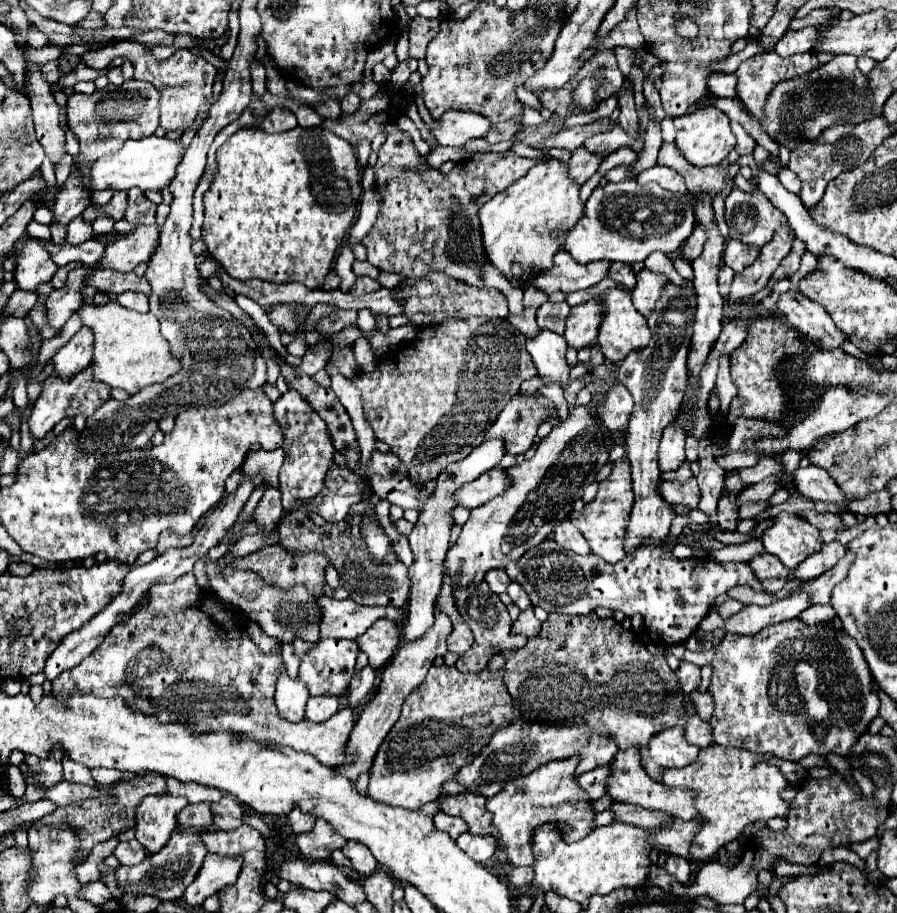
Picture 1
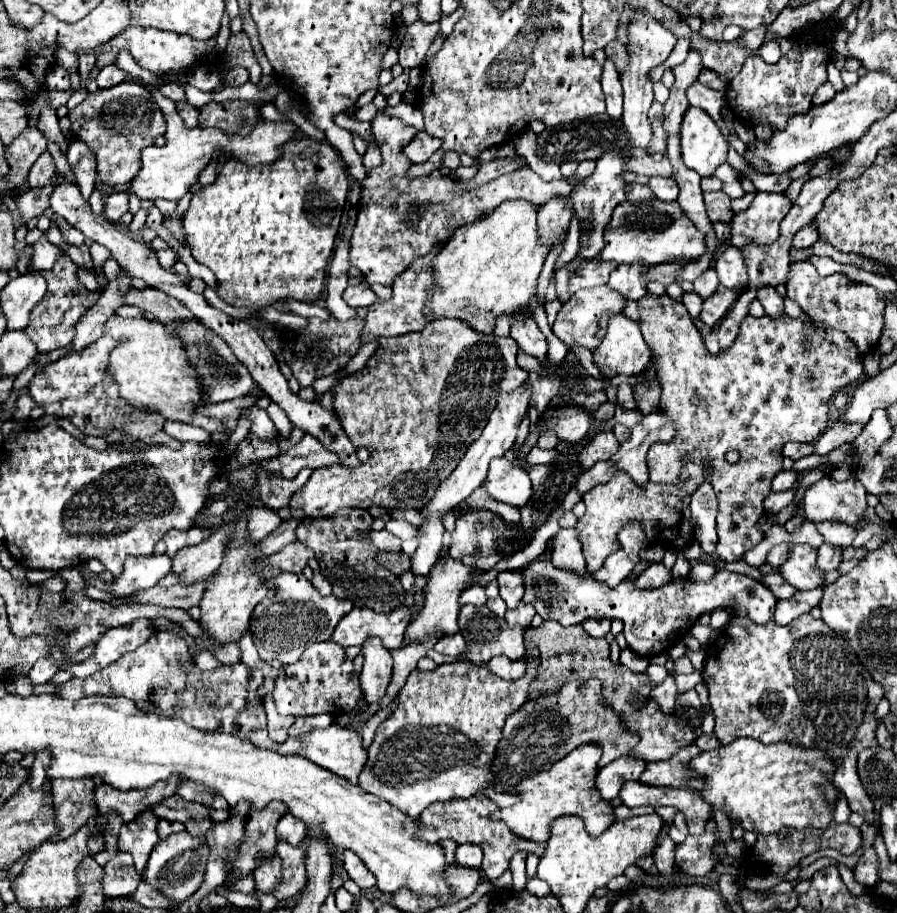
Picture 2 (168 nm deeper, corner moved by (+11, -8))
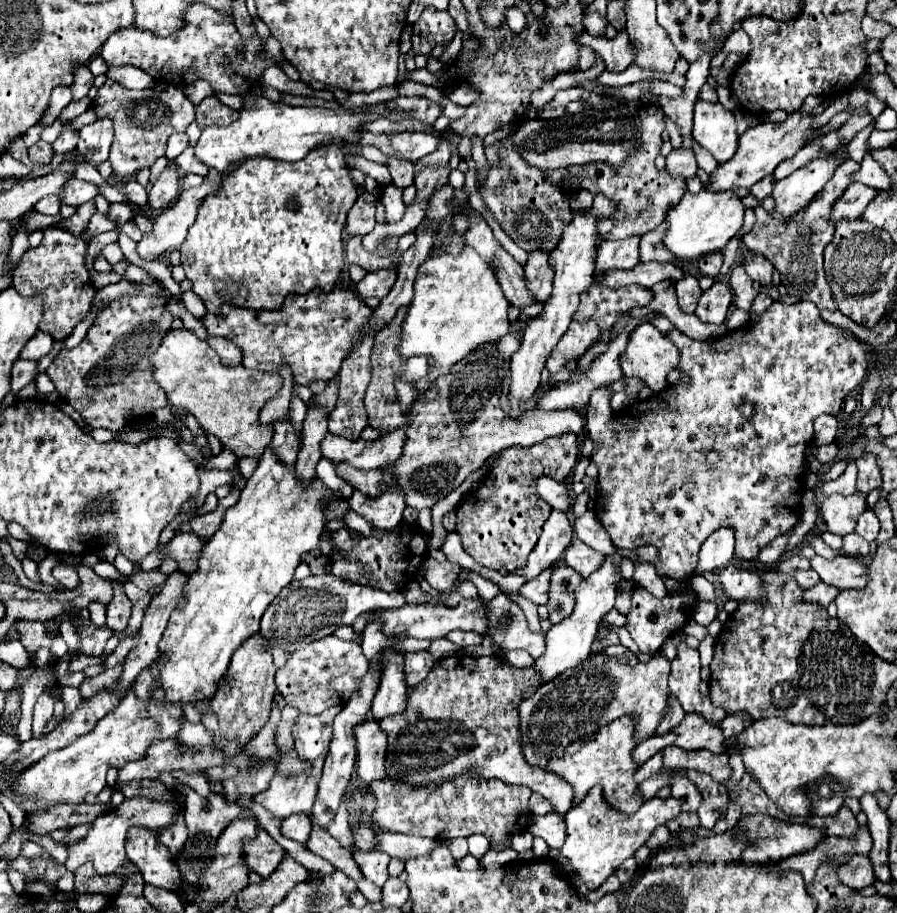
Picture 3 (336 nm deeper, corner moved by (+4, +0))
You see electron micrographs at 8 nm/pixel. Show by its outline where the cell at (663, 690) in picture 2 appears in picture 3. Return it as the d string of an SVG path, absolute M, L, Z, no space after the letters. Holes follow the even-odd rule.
M669 694L667 704L669 704L669 706L667 706L667 714L665 714L665 716L661 718L661 722L657 724L655 734L665 734L665 732L669 732L669 730L675 728L675 726L683 720L683 716L685 716L685 712L683 712L679 700L677 700L673 694Z

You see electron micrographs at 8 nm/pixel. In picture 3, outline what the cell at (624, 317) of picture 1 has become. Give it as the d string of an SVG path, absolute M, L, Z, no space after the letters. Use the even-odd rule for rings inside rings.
M643 322L631 332L627 340L627 348L619 356L619 362L621 362L621 370L625 376L641 378L653 392L661 392L667 386L667 380L665 380L667 374L679 362L679 350L675 350L675 344L667 342L667 338L663 338L663 334L653 324Z

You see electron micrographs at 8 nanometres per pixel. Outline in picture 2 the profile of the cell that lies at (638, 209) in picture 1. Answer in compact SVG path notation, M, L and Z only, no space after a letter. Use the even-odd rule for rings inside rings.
M622 202L616 206L612 220L604 232L604 250L600 252L598 260L608 262L644 262L648 266L664 264L664 262L692 262L698 260L706 250L704 234L692 226L692 220L680 210L678 202Z

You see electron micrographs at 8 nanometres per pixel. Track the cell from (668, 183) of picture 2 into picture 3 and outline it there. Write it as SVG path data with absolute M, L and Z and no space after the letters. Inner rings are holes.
M673 150L667 156L667 166L665 166L667 174L671 178L693 178L697 174L697 162L695 162L695 154L691 154L691 150Z

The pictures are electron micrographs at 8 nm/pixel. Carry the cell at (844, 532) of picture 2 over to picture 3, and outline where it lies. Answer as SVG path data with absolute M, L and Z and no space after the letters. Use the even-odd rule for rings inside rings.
M865 510L859 520L857 520L857 526L855 526L855 532L865 538L867 542L873 542L879 534L879 520L877 516L873 514L873 510Z

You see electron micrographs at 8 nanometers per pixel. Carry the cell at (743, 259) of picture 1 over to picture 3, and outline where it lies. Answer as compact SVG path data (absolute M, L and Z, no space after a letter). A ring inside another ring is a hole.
M737 264L737 266L731 270L729 284L731 284L733 292L735 292L735 304L737 304L739 308L743 308L743 310L749 310L753 298L755 298L755 296L759 294L759 290L761 290L759 282L751 280L751 278L747 276L747 272L743 270L743 266Z

